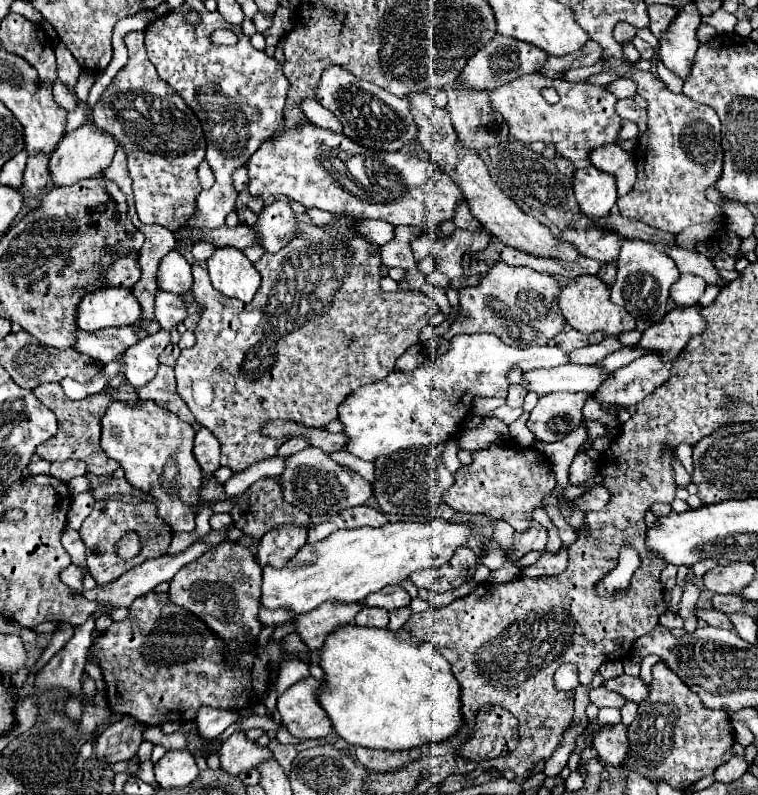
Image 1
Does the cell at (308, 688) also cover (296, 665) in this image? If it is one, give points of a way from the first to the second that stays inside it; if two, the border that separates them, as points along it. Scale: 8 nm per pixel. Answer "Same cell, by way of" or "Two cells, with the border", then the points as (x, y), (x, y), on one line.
Two cells, with the border (278, 696), (283, 695), (296, 682), (311, 676)

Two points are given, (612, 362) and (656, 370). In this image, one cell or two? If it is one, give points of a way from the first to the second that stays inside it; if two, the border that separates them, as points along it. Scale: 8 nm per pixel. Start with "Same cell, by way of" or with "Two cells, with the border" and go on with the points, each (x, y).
Two cells, with the border (611, 374), (621, 369), (621, 367), (625, 367), (625, 365), (631, 364), (633, 361), (636, 361), (639, 357), (643, 357), (645, 351)

